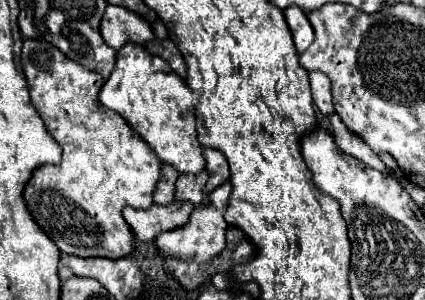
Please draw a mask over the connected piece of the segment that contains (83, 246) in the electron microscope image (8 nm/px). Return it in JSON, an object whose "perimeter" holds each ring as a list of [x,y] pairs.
{"perimeter":[[[26,38],[20,62],[32,106],[62,148],[60,164],[42,164],[26,182],[24,202],[28,212],[62,254],[82,258],[128,256],[134,248],[134,236],[122,218],[122,208],[152,206],[152,190],[160,178],[160,160],[124,118],[98,102],[98,92],[104,86],[100,74],[66,58],[44,40]]]}

